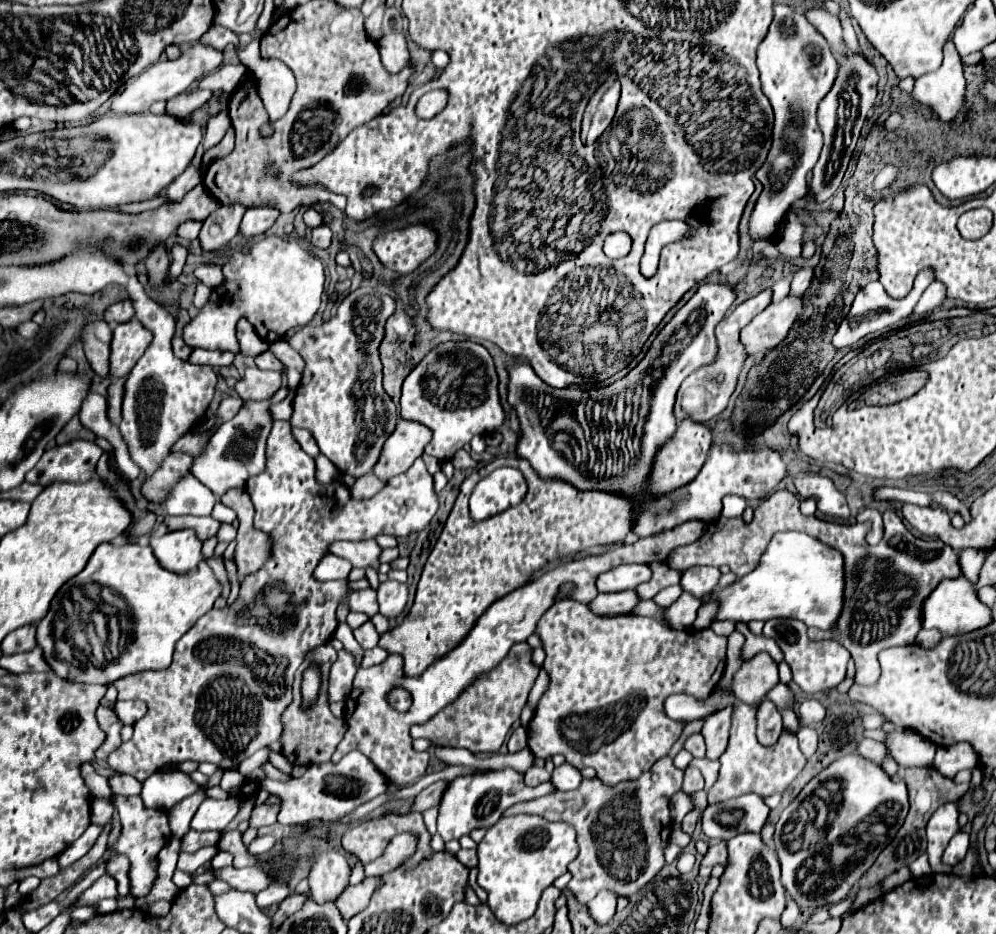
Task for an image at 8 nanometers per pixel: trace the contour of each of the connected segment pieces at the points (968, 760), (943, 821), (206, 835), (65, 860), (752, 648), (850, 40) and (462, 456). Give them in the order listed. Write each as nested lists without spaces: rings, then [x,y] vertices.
[[[955,744],[955,746],[939,746],[933,766],[943,774],[953,778],[959,770],[973,768],[977,764],[977,756],[969,744]]]
[[[949,802],[943,804],[939,810],[935,810],[935,814],[931,816],[929,824],[927,824],[927,854],[929,854],[929,862],[933,872],[951,872],[949,866],[941,866],[941,854],[945,850],[945,846],[949,844],[949,840],[953,838],[953,834],[959,830],[957,824],[957,804]]]
[[[189,830],[181,838],[181,850],[179,852],[197,852],[199,848],[205,848],[205,846],[217,846],[219,838],[221,838],[219,832],[195,832],[195,830]]]
[[[91,824],[91,826],[73,842],[73,844],[69,844],[69,846],[63,850],[63,854],[57,856],[59,866],[65,868],[65,866],[77,862],[77,860],[95,844],[95,840],[97,840],[99,834],[101,834],[101,828],[97,828],[95,824]]]
[[[735,624],[735,628],[741,630],[741,632],[745,634],[745,638],[747,638],[747,642],[745,642],[745,646],[743,646],[743,660],[755,656],[757,652],[767,652],[767,654],[771,654],[771,658],[773,658],[775,662],[781,662],[781,660],[783,660],[783,652],[779,650],[779,646],[777,646],[771,638],[751,634],[749,628],[747,628],[747,624]]]
[[[841,10],[841,24],[843,24],[843,39],[845,40],[846,45],[849,50],[854,54],[864,55],[858,39],[856,37],[855,32],[853,32],[853,26],[851,26],[851,20],[849,20],[849,16],[845,14],[845,10]]]
[[[464,449],[457,451],[450,460],[455,469],[462,470],[467,468],[475,468],[477,462],[470,457],[470,454]]]

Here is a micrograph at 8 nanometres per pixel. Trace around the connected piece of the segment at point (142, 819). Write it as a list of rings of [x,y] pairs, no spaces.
[[[111,796],[111,804],[115,804],[119,818],[121,818],[121,836],[119,840],[111,846],[111,852],[123,854],[129,858],[129,880],[131,880],[131,894],[133,896],[147,896],[151,890],[153,880],[157,878],[157,854],[163,848],[163,844],[169,840],[171,830],[169,830],[169,822],[167,822],[167,812],[155,810],[155,808],[147,808],[141,800],[141,796]]]

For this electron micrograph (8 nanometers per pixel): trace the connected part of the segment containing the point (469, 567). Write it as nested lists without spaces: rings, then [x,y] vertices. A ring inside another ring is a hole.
[[[499,456],[493,462],[479,466],[461,484],[461,494],[423,568],[409,614],[401,624],[381,634],[379,646],[389,654],[403,656],[405,676],[421,676],[433,660],[447,656],[447,652],[471,632],[485,608],[507,596],[507,592],[527,584],[533,572],[587,548],[623,542],[633,524],[633,506],[633,500],[617,498],[613,494],[579,492],[561,480],[541,480],[523,458]],[[499,466],[521,470],[529,490],[521,504],[477,522],[469,514],[469,496],[475,484]]]

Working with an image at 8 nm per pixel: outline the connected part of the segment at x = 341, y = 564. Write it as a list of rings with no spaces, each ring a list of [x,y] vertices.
[[[327,554],[323,556],[323,560],[317,564],[315,568],[315,578],[319,582],[327,582],[327,580],[339,580],[339,578],[347,578],[351,572],[351,562],[341,560],[335,554]]]

